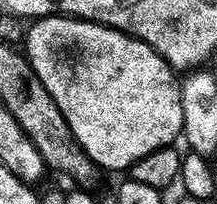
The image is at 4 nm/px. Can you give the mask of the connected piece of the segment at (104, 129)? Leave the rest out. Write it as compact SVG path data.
M63 16L38 18L29 26L32 27L29 28L28 35L24 38L22 50L28 59L29 65L32 66L32 72L37 80L45 86L50 96L53 97L54 103L56 103L62 112L62 116L69 124L70 132L73 133L77 145L84 149L84 153L89 160L94 162L100 170L127 171L128 167L138 160L142 160L142 156L150 156L150 152L154 152L158 148L173 145L181 137L184 125L182 124L182 96L180 95L178 74L165 58L158 56L158 52L154 48L150 48L142 40L131 38L129 34L124 34L121 30L115 30L97 22L84 22L80 18L65 18Z

